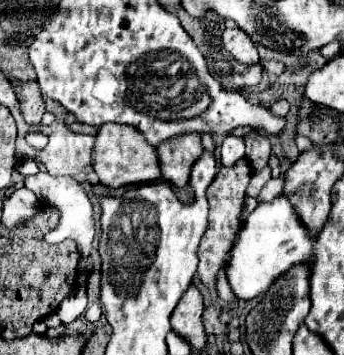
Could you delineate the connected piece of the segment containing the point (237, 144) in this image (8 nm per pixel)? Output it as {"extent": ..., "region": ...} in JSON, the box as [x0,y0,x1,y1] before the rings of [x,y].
{"extent":[219,133,245,165],"region":[[[229,133],[223,139],[219,155],[221,155],[223,165],[233,165],[237,159],[243,159],[245,157],[245,141],[243,141],[243,137],[237,137],[237,135]]]}

